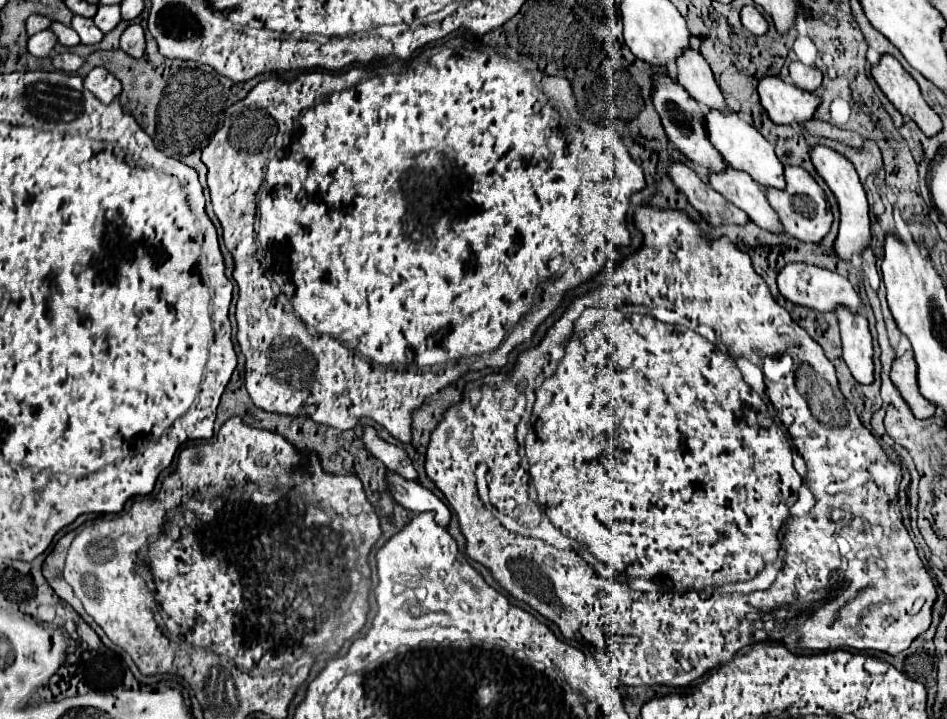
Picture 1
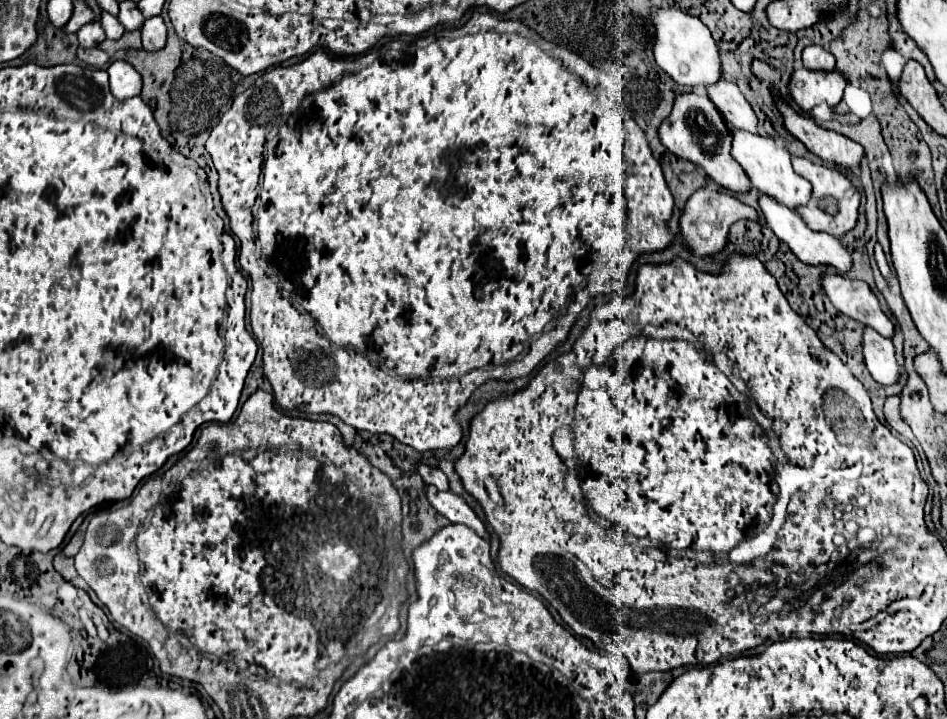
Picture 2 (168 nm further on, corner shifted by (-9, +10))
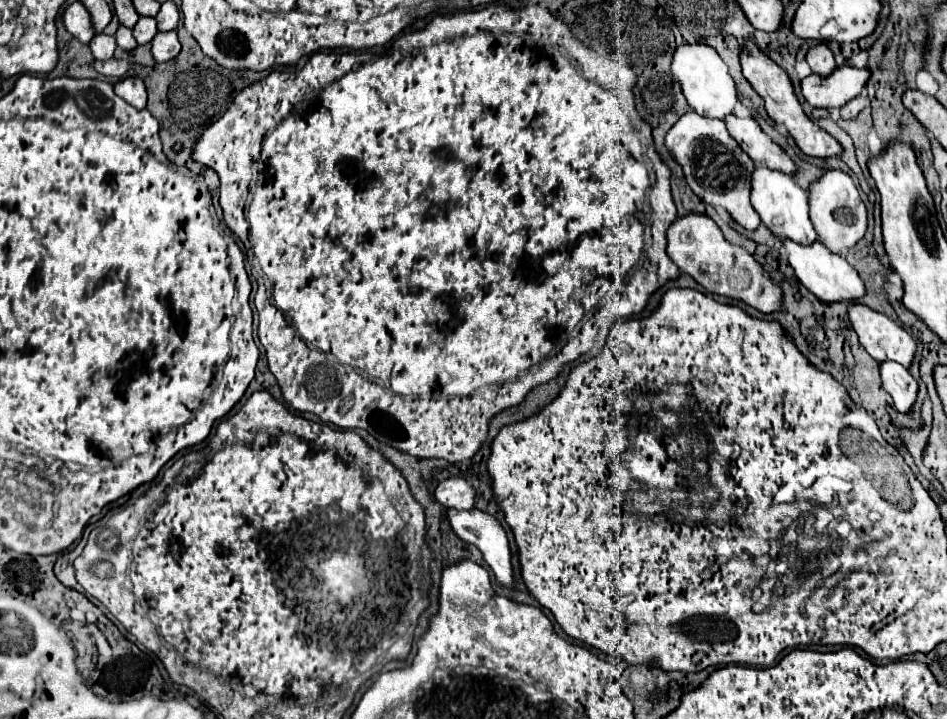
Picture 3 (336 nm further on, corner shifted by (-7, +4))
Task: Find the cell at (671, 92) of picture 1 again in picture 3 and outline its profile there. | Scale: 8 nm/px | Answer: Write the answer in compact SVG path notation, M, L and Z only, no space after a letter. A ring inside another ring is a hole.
M689 111L669 129L665 143L671 155L683 167L687 185L703 203L713 205L715 209L725 209L731 219L747 231L755 231L761 225L759 213L749 201L751 171L755 171L755 165L739 147L739 143L735 143L735 139L729 135L723 121L701 117L695 111Z

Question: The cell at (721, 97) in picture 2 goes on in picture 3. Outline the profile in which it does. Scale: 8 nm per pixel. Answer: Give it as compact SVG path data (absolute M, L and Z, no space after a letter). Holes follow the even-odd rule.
M729 115L727 129L731 137L741 145L741 149L759 165L765 165L775 171L783 171L787 175L795 175L799 167L793 163L793 159L775 143L771 141L763 129L757 125L753 117L737 117Z

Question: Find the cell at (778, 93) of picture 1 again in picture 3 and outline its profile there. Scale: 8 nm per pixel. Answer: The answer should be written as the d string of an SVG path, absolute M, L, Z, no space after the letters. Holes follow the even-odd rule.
M839 65L831 75L809 75L801 81L801 89L809 105L813 107L843 107L847 101L855 99L871 77L869 67Z

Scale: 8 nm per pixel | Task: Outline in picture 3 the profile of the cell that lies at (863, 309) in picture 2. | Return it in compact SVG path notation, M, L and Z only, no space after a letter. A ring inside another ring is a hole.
M853 305L849 309L849 319L859 335L865 351L877 361L895 361L905 369L911 367L917 341L903 331L903 327L891 321L883 313L875 313L865 305Z

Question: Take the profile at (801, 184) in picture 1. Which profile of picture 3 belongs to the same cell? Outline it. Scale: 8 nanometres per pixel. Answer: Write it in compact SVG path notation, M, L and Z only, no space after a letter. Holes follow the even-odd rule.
M827 171L817 183L811 185L809 209L817 235L825 239L825 247L833 253L853 247L867 231L867 209L853 179L843 171Z

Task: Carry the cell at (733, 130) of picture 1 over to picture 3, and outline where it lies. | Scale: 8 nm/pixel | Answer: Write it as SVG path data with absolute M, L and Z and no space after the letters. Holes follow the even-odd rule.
M757 165L753 173L753 189L751 189L753 209L761 215L761 221L777 239L791 239L799 245L811 245L817 239L813 223L809 219L809 199L807 193L793 181L793 177L771 171L767 167Z

